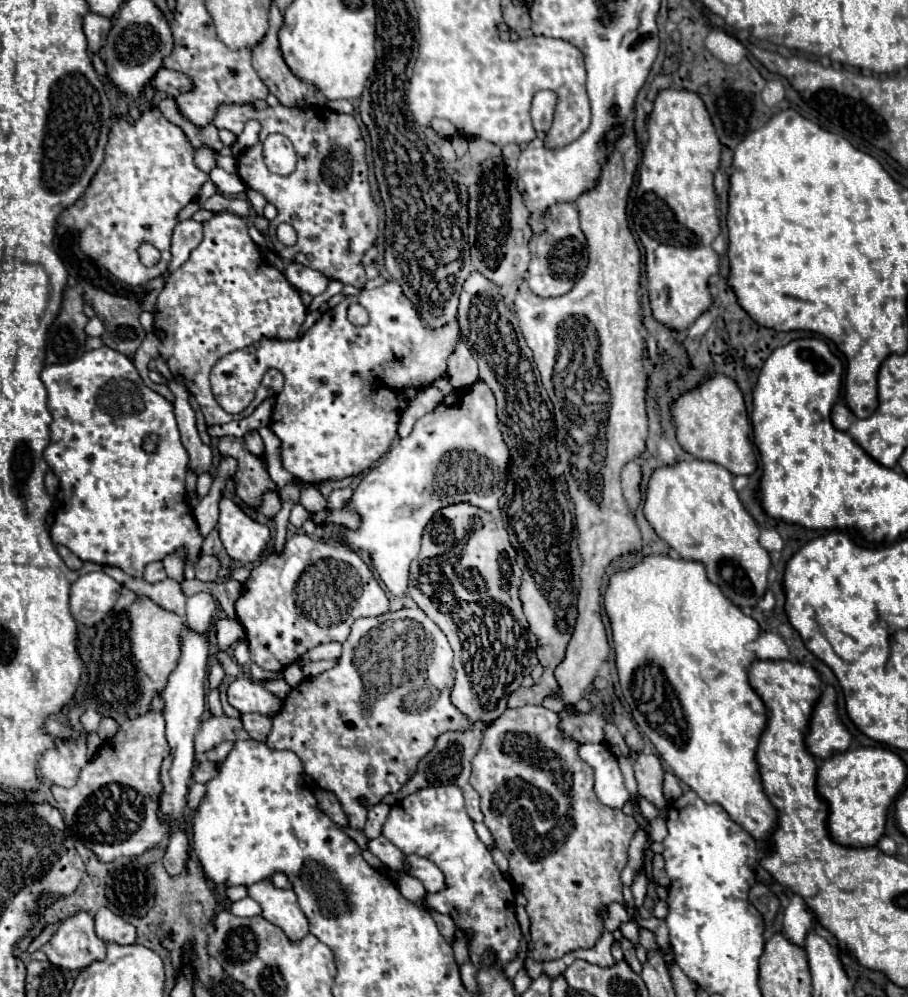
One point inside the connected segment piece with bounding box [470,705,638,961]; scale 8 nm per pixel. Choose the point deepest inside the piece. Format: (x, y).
(568, 860)

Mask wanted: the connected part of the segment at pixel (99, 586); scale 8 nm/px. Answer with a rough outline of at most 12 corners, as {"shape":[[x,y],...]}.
{"shape":[[104,571],[70,587],[78,623],[96,625],[114,607],[120,583]]}

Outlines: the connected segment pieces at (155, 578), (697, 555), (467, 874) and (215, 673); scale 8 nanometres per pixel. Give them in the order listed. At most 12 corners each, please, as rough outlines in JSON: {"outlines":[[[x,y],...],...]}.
{"outlines":[[[160,561],[144,569],[146,583],[158,583],[166,577]],[[722,465],[656,467],[644,517],[734,605],[770,555]],[[424,787],[382,835],[430,859],[474,965],[518,957],[514,889],[478,839],[458,787]],[[218,663],[208,671],[210,691],[218,689],[220,679],[224,677]]]}

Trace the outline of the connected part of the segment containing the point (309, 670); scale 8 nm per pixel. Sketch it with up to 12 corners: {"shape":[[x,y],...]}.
{"shape":[[308,661],[302,665],[306,677],[330,669],[336,661]]}

